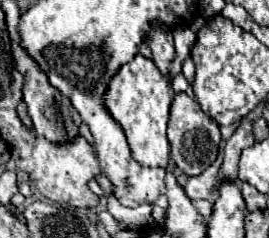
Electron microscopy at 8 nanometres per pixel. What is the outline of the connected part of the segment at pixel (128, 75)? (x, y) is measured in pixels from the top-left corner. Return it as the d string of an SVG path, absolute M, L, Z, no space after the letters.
M136 54L130 64L124 64L110 80L106 96L102 96L106 110L122 130L126 132L126 140L130 144L130 152L138 164L148 168L166 168L170 156L170 144L166 138L166 124L168 124L168 110L174 98L174 90L170 88L172 78L158 72L152 58L144 58Z

